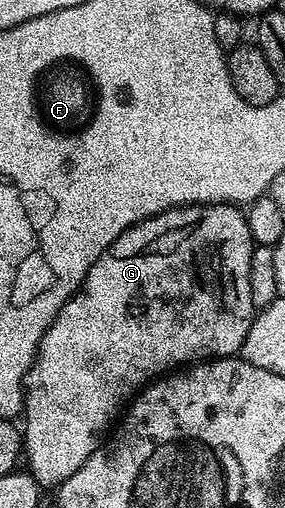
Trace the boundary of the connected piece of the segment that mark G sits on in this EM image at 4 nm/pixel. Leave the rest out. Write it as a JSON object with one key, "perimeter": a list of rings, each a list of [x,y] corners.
{"perimeter":[[[192,203],[181,207],[170,207],[168,211],[162,211],[159,215],[135,223],[129,230],[123,231],[121,237],[113,241],[113,245],[103,250],[99,260],[89,269],[83,286],[71,296],[71,300],[59,310],[57,317],[47,326],[43,340],[39,342],[35,362],[32,363],[31,370],[27,372],[25,380],[27,424],[22,424],[21,430],[25,448],[25,463],[31,466],[28,467],[29,473],[40,488],[55,489],[66,479],[73,477],[73,473],[77,473],[77,469],[81,469],[81,465],[85,465],[87,458],[98,449],[100,443],[104,442],[105,436],[112,430],[117,416],[124,410],[128,400],[144,385],[184,365],[194,365],[200,361],[213,359],[226,359],[242,352],[243,342],[251,328],[251,321],[257,314],[257,309],[253,305],[253,297],[249,297],[249,261],[252,250],[253,244],[247,216],[234,203]]]}

